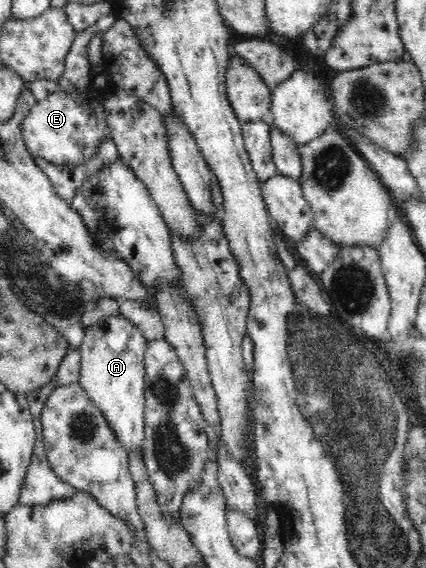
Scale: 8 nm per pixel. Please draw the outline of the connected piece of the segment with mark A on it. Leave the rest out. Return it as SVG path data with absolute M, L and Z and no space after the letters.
M118 313L89 327L79 349L82 353L79 385L88 392L93 404L100 408L113 434L128 453L140 452L145 439L144 355L148 343L142 330Z

